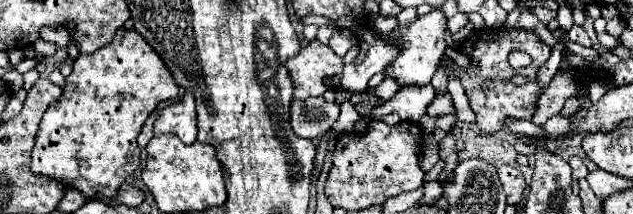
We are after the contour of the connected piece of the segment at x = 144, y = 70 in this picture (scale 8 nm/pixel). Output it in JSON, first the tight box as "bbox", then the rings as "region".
{"bbox":[32,28,178,198],"region":[[[120,28],[114,40],[92,54],[80,54],[74,60],[74,68],[66,78],[62,96],[48,106],[36,134],[36,144],[32,150],[32,170],[54,180],[62,180],[70,188],[82,190],[86,198],[96,192],[104,196],[114,196],[120,184],[140,166],[140,150],[136,138],[142,124],[150,112],[164,100],[178,96],[178,84],[172,72],[166,68],[162,58],[154,52],[150,44],[136,30]]]}

